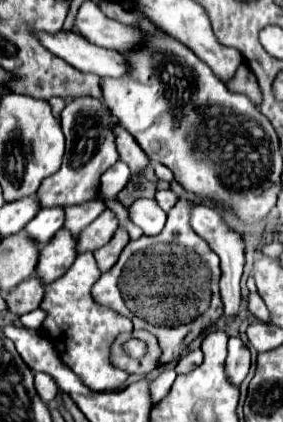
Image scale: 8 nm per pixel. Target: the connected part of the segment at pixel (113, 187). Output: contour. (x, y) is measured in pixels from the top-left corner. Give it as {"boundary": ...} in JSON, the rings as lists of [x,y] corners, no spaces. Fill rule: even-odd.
{"boundary":[[[123,161],[115,163],[115,167],[109,167],[103,173],[103,179],[99,185],[99,191],[103,191],[103,199],[115,197],[127,185],[127,179],[129,179],[129,167]]]}

